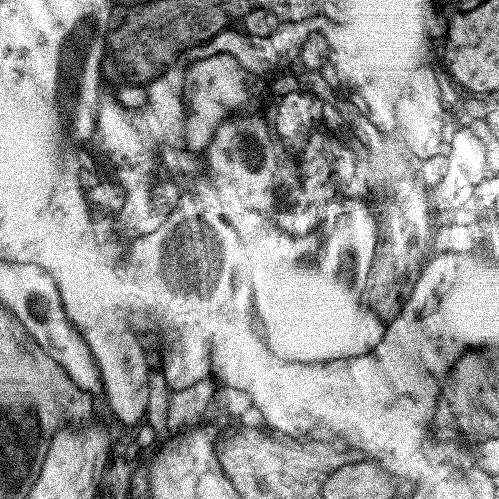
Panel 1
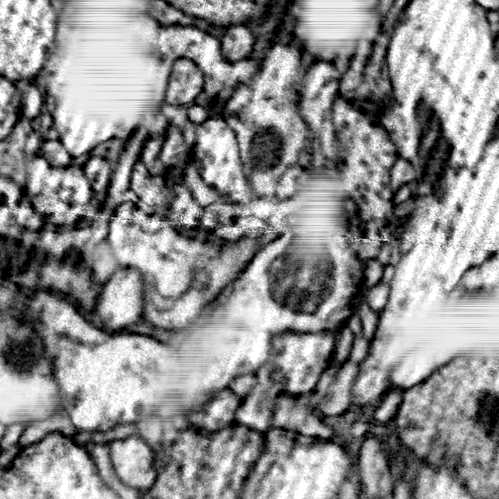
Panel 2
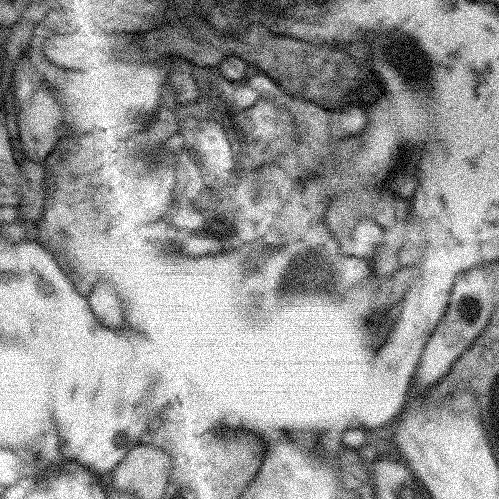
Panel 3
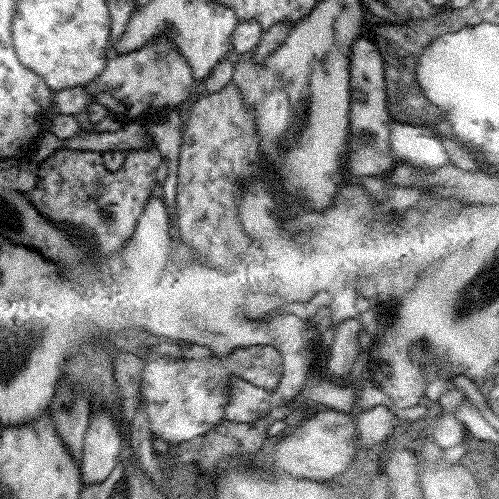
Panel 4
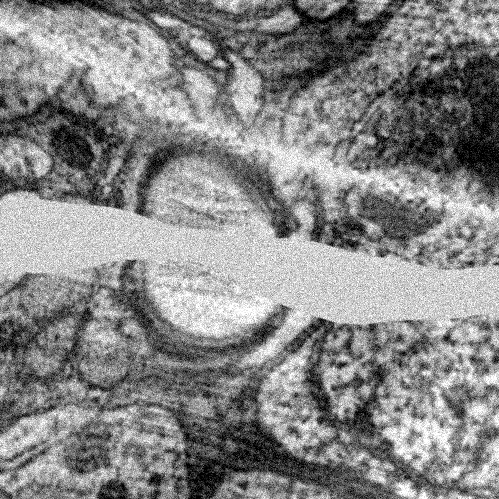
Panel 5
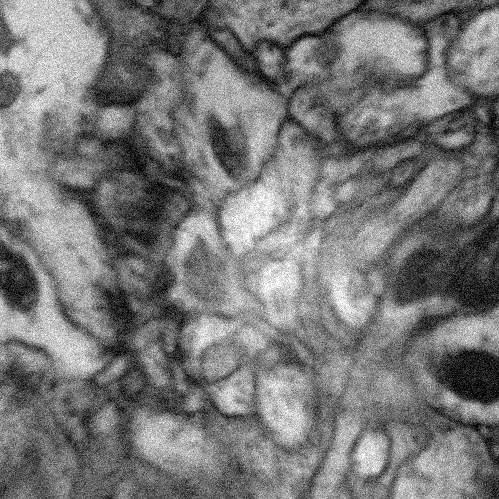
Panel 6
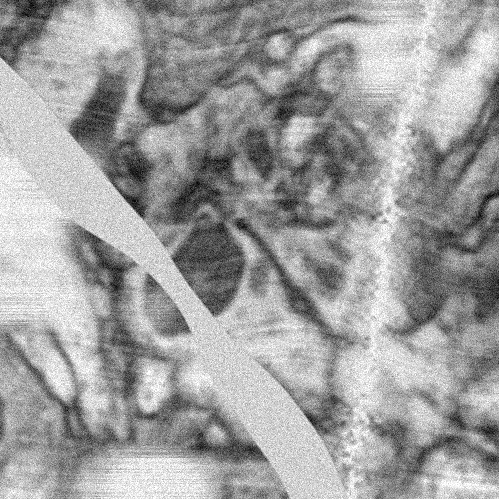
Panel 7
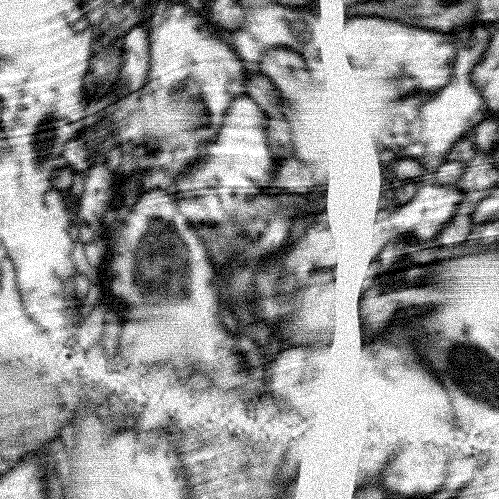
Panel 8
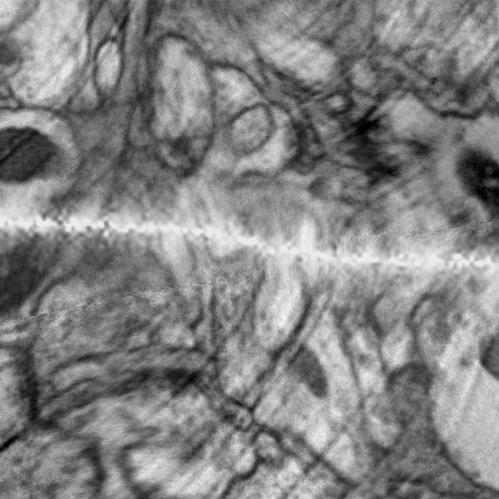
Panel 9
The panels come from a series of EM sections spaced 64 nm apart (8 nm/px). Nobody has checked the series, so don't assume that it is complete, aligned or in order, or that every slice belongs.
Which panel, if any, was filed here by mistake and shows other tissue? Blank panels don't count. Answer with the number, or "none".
5

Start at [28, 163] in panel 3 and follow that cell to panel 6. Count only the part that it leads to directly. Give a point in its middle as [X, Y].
[453, 140]

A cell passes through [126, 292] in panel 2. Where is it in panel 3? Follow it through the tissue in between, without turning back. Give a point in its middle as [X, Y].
[104, 305]

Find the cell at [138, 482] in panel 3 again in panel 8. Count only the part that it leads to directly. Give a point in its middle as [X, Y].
[420, 472]

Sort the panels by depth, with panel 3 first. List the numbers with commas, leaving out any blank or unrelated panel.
3, 1, 7, 2, 8, 6, 9, 4

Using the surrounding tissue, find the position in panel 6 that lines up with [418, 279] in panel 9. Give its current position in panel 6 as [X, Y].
[72, 169]

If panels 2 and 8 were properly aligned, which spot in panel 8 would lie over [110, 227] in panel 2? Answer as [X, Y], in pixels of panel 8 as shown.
[379, 241]

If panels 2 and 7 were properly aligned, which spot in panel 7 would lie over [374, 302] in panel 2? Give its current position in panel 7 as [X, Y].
[106, 312]

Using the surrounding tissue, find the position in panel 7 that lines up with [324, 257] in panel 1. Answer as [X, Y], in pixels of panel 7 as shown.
[347, 246]

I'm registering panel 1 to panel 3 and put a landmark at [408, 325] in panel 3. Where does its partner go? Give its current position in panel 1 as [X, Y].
[107, 316]

